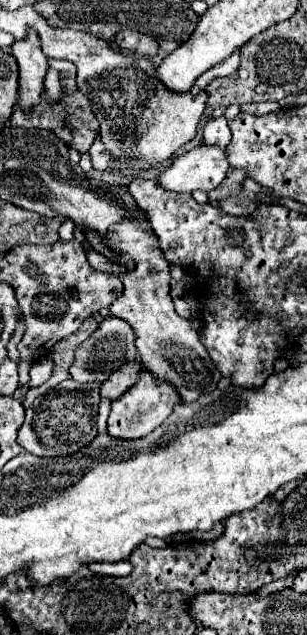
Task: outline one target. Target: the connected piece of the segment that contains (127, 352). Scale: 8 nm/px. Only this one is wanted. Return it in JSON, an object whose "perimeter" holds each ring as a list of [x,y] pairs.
{"perimeter":[[[108,317],[84,343],[76,347],[76,361],[70,367],[70,377],[82,381],[84,367],[92,361],[124,363],[130,359],[138,359],[134,347],[134,331],[130,331],[130,325],[126,321]]]}

